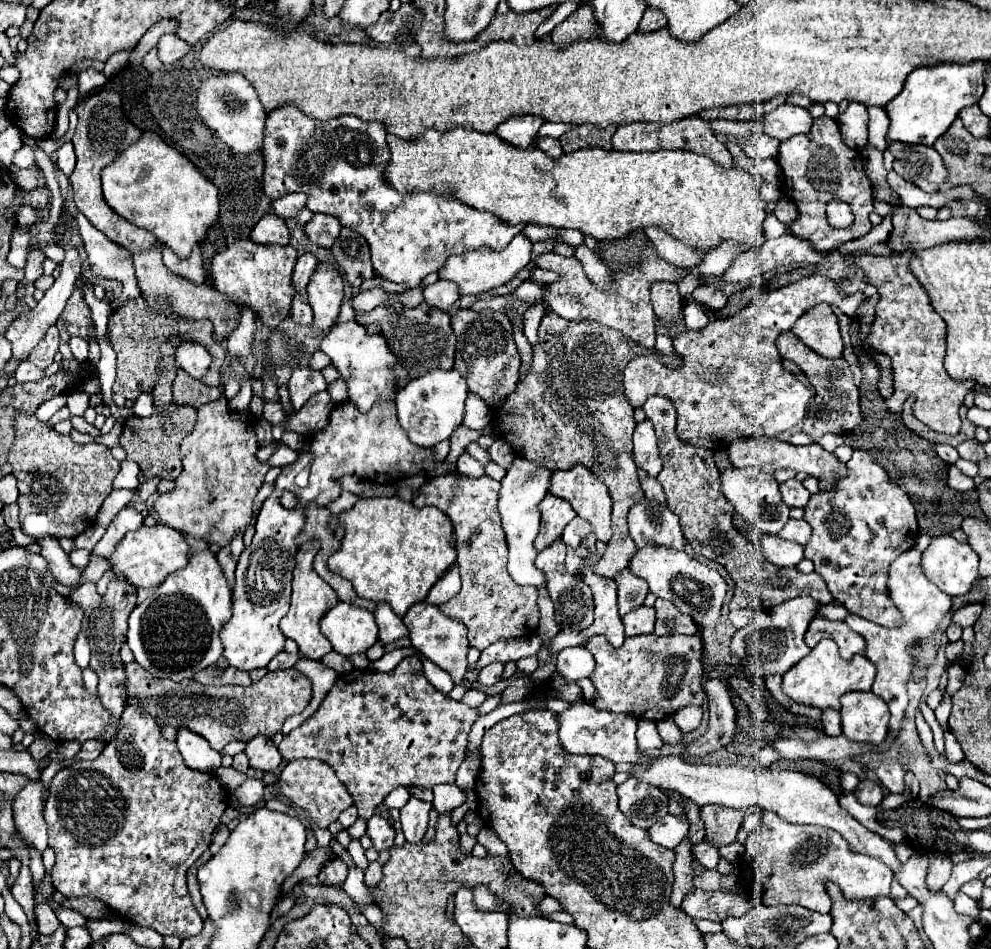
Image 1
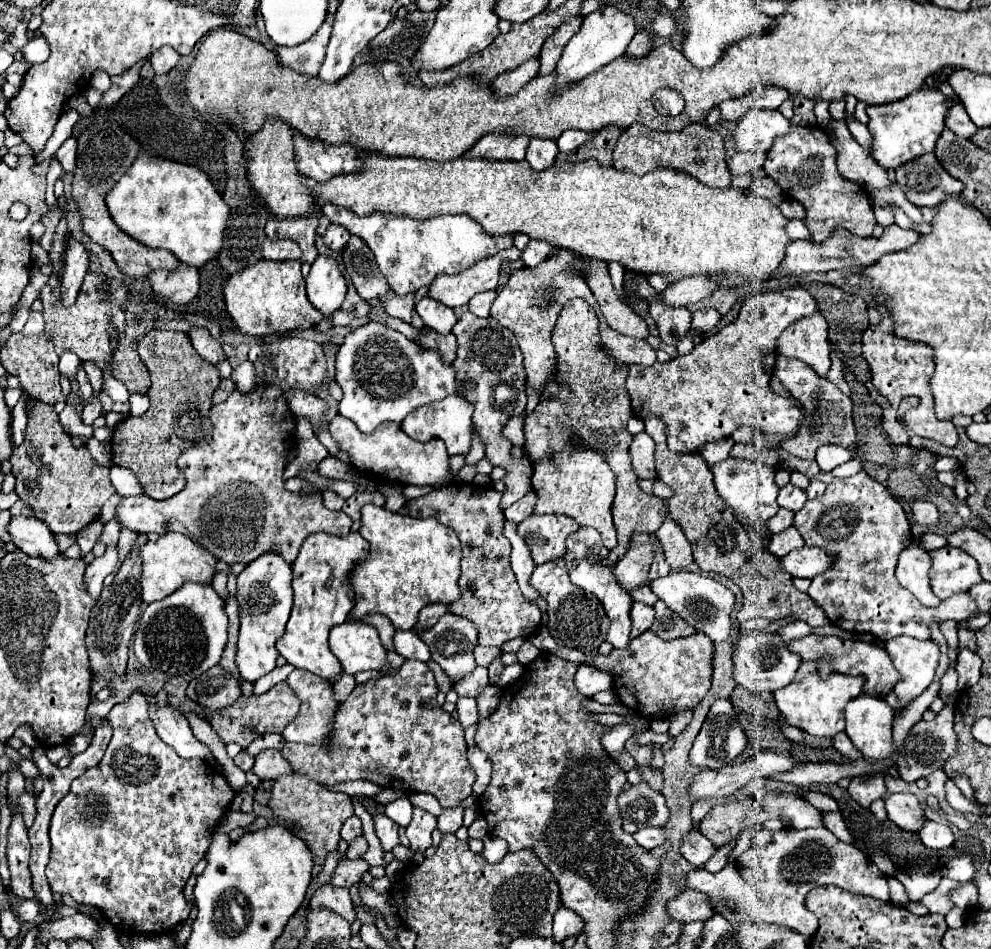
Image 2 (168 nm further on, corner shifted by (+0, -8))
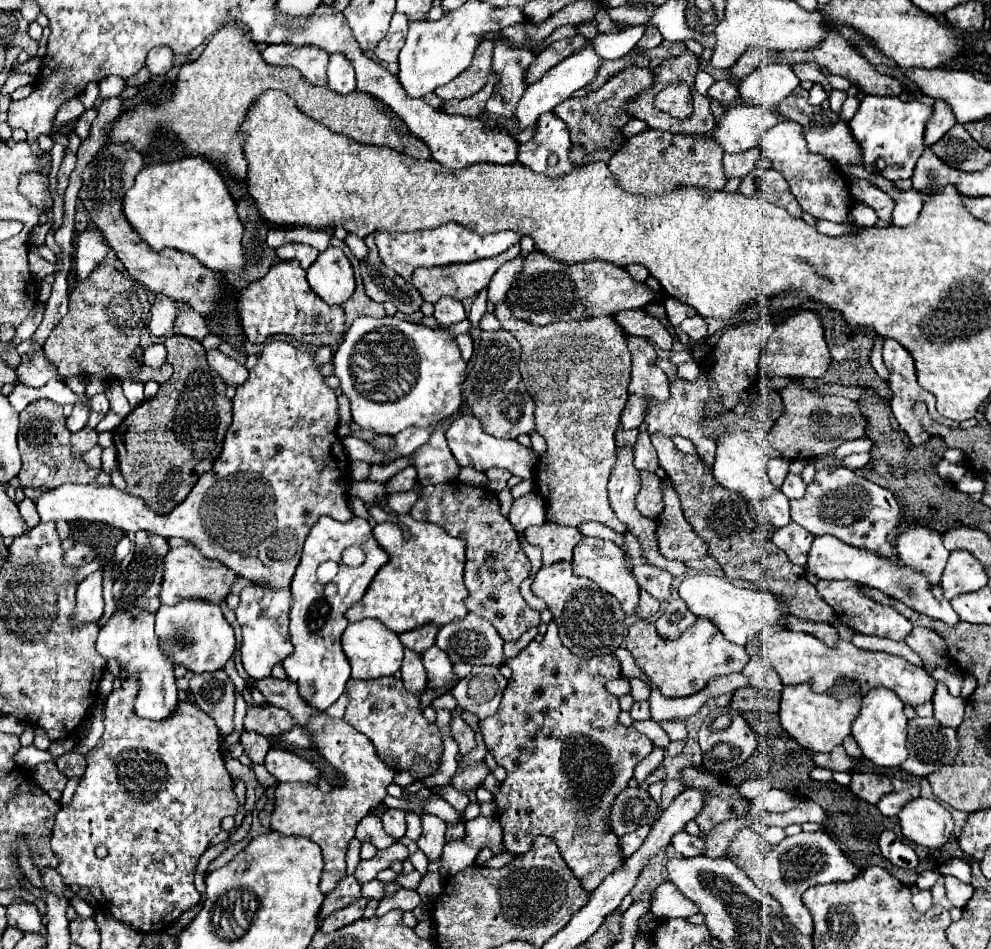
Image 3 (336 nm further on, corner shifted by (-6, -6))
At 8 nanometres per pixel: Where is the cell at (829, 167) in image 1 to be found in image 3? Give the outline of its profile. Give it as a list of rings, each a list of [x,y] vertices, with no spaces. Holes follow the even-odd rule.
[[[778,122],[764,132],[760,140],[760,150],[772,162],[772,168],[786,178],[790,192],[796,196],[804,212],[818,220],[830,220],[838,224],[844,224],[848,220],[852,196],[844,174],[830,162],[824,162],[824,158],[820,158],[818,154],[808,152],[804,136],[800,134],[800,126],[796,126],[794,122]]]

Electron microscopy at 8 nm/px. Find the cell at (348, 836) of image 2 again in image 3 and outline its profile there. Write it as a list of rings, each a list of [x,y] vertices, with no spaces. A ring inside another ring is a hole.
[[[368,814],[366,818],[360,820],[360,824],[356,828],[356,838],[360,842],[372,842],[378,850],[384,850],[396,842],[390,834],[384,832],[380,818],[374,814]]]

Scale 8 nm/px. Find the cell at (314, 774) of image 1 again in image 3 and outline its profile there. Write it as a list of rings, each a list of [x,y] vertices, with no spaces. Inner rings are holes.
[[[320,712],[310,718],[306,726],[312,740],[318,744],[318,750],[324,754],[330,766],[336,768],[340,784],[334,786],[328,794],[320,792],[318,786],[308,784],[278,784],[276,802],[272,812],[272,830],[286,836],[306,836],[312,838],[324,854],[324,870],[320,890],[324,894],[332,892],[338,882],[346,876],[346,846],[354,838],[358,822],[372,812],[386,796],[386,786],[394,780],[394,770],[390,770],[376,754],[372,742],[348,726],[344,720],[334,720],[328,714]]]

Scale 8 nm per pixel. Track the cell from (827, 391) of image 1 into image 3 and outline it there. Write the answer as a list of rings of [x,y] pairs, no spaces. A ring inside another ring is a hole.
[[[796,380],[782,390],[782,400],[784,414],[772,426],[768,440],[788,460],[808,460],[832,454],[842,442],[864,436],[866,418],[854,400],[840,396],[818,396],[816,392],[802,388]]]

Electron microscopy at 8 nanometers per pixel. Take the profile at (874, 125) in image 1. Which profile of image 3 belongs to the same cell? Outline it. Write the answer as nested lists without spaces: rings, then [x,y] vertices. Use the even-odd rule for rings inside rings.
[[[850,94],[846,100],[844,100],[844,104],[842,104],[842,110],[838,112],[838,118],[842,120],[844,118],[844,122],[848,122],[848,118],[854,114],[854,110],[856,110],[856,106],[858,106],[860,102],[858,102],[858,98],[854,96],[854,94]]]

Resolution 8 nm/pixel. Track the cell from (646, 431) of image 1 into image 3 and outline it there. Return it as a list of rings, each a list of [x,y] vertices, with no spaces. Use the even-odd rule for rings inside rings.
[[[640,432],[638,440],[634,444],[634,466],[636,466],[636,470],[650,470],[650,472],[654,472],[658,468],[656,450],[646,432]]]

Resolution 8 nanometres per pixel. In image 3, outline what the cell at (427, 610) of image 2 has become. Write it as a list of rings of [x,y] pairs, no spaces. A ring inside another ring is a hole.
[[[426,624],[426,626],[422,626],[422,628],[416,628],[416,630],[410,630],[410,632],[400,634],[400,642],[402,642],[406,648],[414,650],[416,654],[422,654],[422,652],[428,650],[430,646],[434,646],[436,632],[438,632],[438,626]]]

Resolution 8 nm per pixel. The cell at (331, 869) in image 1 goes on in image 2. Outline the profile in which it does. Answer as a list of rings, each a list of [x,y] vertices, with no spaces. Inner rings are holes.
[[[324,884],[312,894],[310,906],[312,908],[330,908],[332,912],[338,912],[348,922],[356,920],[356,910],[354,910],[354,904],[352,904],[346,888]]]

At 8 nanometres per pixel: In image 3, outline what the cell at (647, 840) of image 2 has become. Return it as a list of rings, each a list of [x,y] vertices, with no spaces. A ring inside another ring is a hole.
[[[640,826],[640,830],[636,830],[636,832],[632,832],[632,834],[624,834],[624,836],[620,838],[620,850],[622,850],[624,858],[632,856],[634,850],[638,850],[638,848],[642,846],[644,838],[648,836],[648,832],[650,832],[650,826]]]

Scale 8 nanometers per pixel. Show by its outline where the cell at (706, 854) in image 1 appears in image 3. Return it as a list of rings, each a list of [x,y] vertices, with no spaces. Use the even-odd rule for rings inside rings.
[[[678,832],[672,836],[672,846],[676,848],[678,854],[690,858],[690,856],[700,856],[704,854],[704,840],[698,836],[690,836],[686,832]]]

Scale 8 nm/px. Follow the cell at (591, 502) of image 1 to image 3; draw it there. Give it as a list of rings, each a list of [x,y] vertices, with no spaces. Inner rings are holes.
[[[498,302],[494,316],[500,320],[502,328],[508,330],[520,342],[520,374],[528,394],[536,404],[536,430],[546,440],[548,450],[540,458],[534,482],[546,500],[546,506],[556,516],[552,522],[578,526],[580,522],[600,522],[618,534],[626,532],[626,524],[620,522],[608,502],[606,484],[610,470],[616,460],[616,428],[620,414],[626,406],[626,386],[630,382],[630,354],[626,348],[626,338],[622,328],[612,316],[600,316],[590,320],[572,320],[556,322],[548,326],[536,326],[518,318],[512,318],[512,312],[504,302]]]

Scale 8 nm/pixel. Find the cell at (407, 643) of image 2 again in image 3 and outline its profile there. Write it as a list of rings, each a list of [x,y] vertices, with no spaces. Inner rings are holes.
[[[432,646],[422,654],[422,662],[428,674],[428,688],[438,694],[450,692],[458,678],[454,674],[454,664],[450,662],[448,654],[438,646]]]

